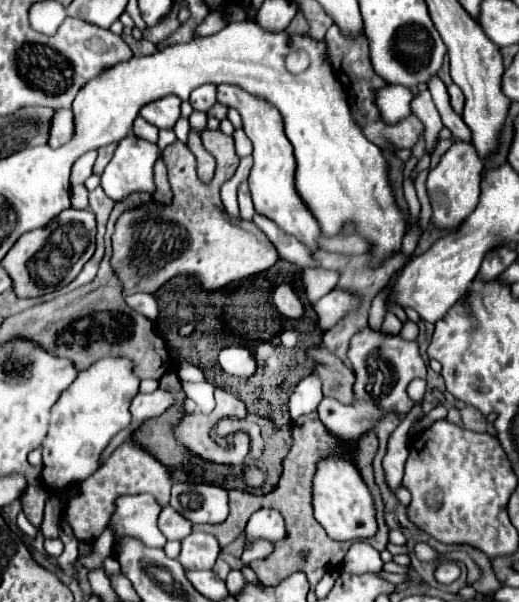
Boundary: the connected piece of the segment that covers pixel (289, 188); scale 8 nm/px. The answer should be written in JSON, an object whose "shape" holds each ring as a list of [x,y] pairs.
{"shape":[[[219,84],[217,86],[217,102],[225,104],[227,108],[235,108],[241,118],[243,118],[243,130],[253,142],[253,168],[249,174],[249,190],[253,196],[255,212],[261,216],[267,216],[273,220],[281,230],[287,234],[295,236],[299,242],[309,246],[311,252],[319,250],[319,236],[323,236],[319,222],[315,220],[313,212],[309,206],[305,206],[303,198],[299,196],[295,188],[295,156],[293,156],[293,146],[287,140],[283,132],[283,120],[277,108],[269,106],[267,102],[261,102],[241,90],[239,86],[229,86],[229,84]]]}

